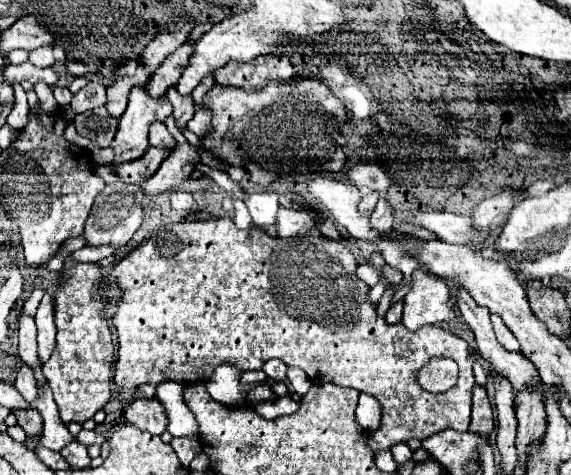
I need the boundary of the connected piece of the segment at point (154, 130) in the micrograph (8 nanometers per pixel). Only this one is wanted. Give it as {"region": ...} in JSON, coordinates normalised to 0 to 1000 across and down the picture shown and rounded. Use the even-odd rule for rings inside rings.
{"region":[[[268,257],[261,269],[261,303],[264,307],[282,307],[282,303],[285,307],[306,307],[306,295],[285,257]]]}

